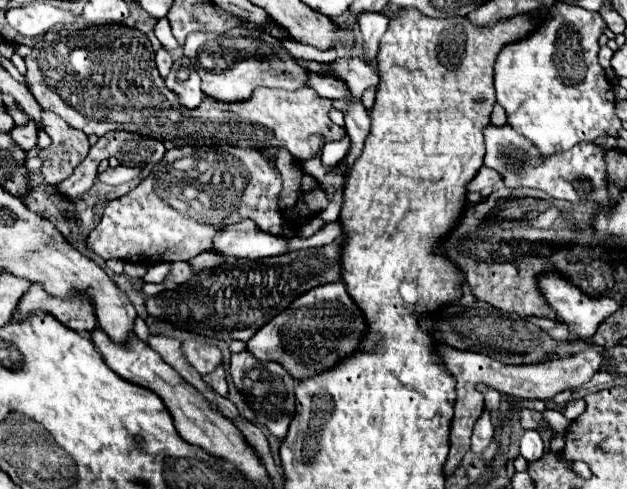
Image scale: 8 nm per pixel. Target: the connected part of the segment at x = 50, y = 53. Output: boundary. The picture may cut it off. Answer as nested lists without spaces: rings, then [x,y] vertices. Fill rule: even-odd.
[[[124,24],[50,30],[32,48],[26,66],[26,80],[38,104],[88,136],[128,130],[154,136],[172,146],[284,146],[300,162],[318,156],[320,146],[326,142],[344,138],[344,130],[328,118],[332,100],[320,98],[306,86],[294,92],[256,88],[246,102],[218,104],[204,98],[200,108],[182,108],[154,68],[154,50],[148,36]]]

